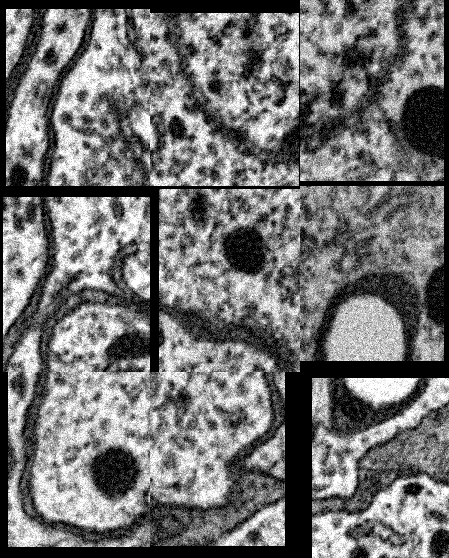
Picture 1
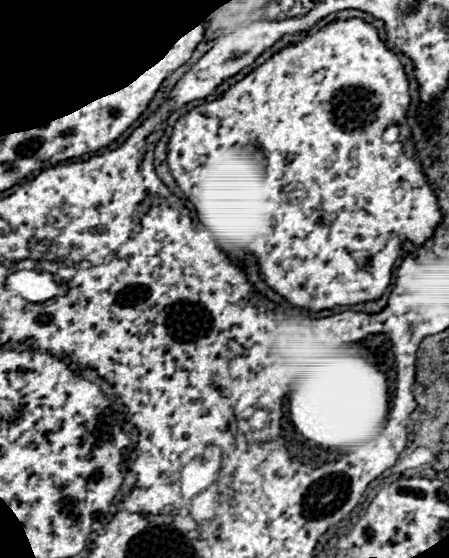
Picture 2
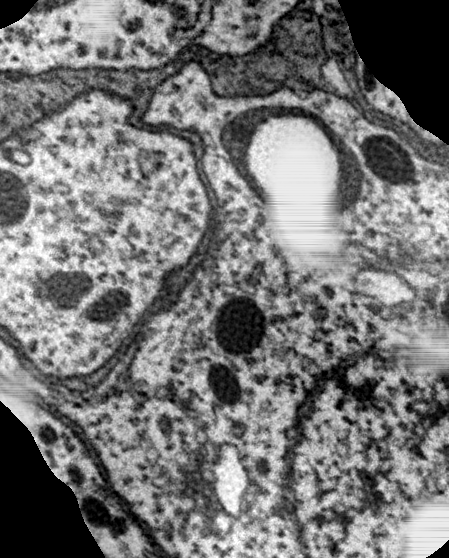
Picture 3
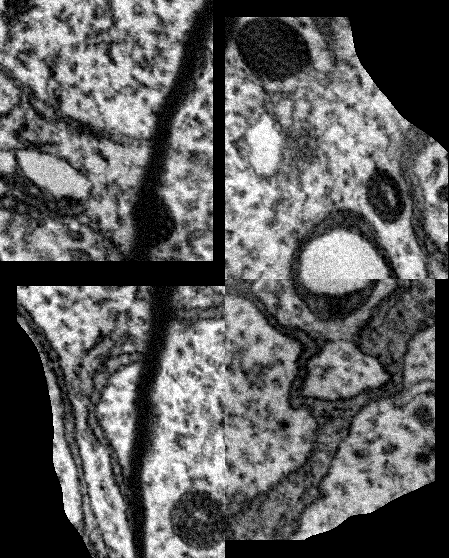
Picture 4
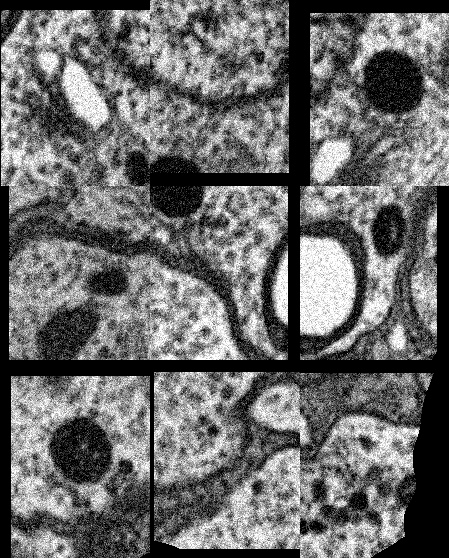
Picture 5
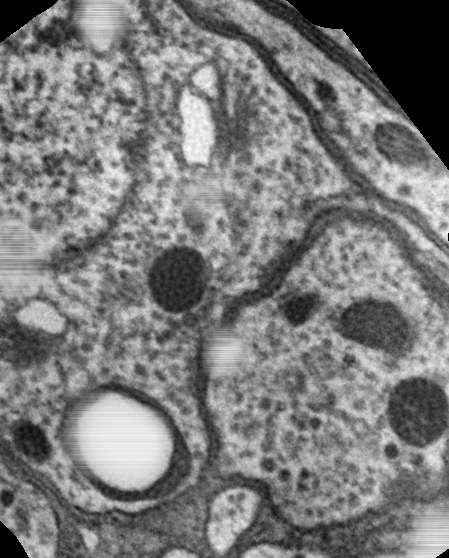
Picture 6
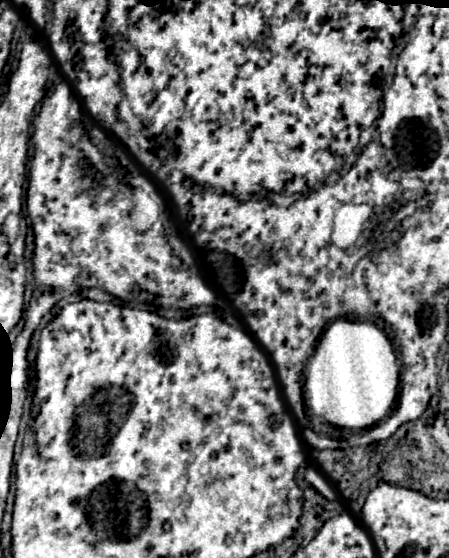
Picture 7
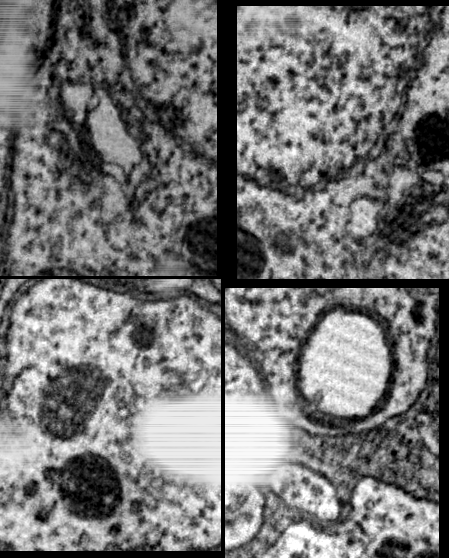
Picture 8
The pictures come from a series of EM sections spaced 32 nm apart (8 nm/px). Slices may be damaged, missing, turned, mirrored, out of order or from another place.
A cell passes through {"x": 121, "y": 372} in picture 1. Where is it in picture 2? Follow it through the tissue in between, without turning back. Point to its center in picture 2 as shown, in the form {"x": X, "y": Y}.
{"x": 294, "y": 154}

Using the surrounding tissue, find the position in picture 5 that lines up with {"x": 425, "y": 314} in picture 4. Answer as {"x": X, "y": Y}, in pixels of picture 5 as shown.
{"x": 368, "y": 401}

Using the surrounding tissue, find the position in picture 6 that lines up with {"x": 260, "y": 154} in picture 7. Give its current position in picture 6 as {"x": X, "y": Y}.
{"x": 72, "y": 209}

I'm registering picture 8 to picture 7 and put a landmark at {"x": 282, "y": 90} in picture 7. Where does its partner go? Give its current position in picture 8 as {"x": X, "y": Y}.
{"x": 306, "y": 76}

